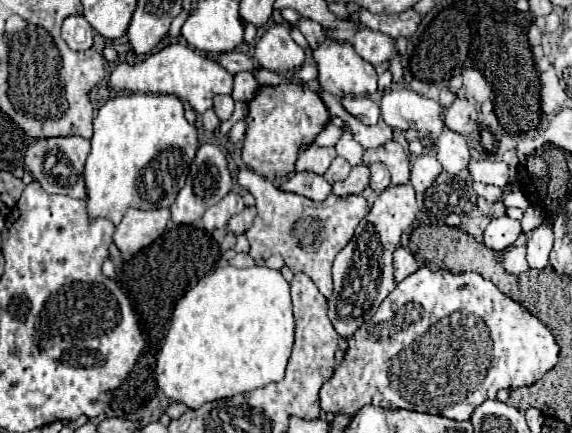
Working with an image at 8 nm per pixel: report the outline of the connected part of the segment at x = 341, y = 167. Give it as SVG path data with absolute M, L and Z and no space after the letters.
M336 157L336 159L332 161L332 165L328 167L328 171L324 173L324 179L326 179L330 185L334 185L334 183L346 179L346 175L350 175L350 169L352 169L352 167L350 167L350 163L348 163L346 159Z

